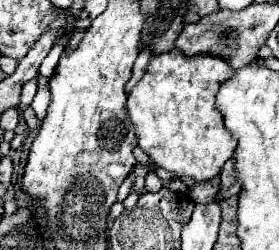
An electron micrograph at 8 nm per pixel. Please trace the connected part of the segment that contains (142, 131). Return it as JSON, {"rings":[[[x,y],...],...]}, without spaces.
{"rings":[[[178,48],[166,54],[158,54],[148,62],[144,76],[128,94],[128,116],[136,128],[138,146],[152,158],[154,164],[174,172],[180,178],[192,176],[196,182],[206,182],[220,174],[224,162],[230,160],[236,150],[236,138],[228,134],[224,118],[220,116],[220,110],[216,108],[214,100],[220,84],[230,80],[232,74],[234,68],[224,58],[220,60],[220,56],[212,54],[186,56]]]}

